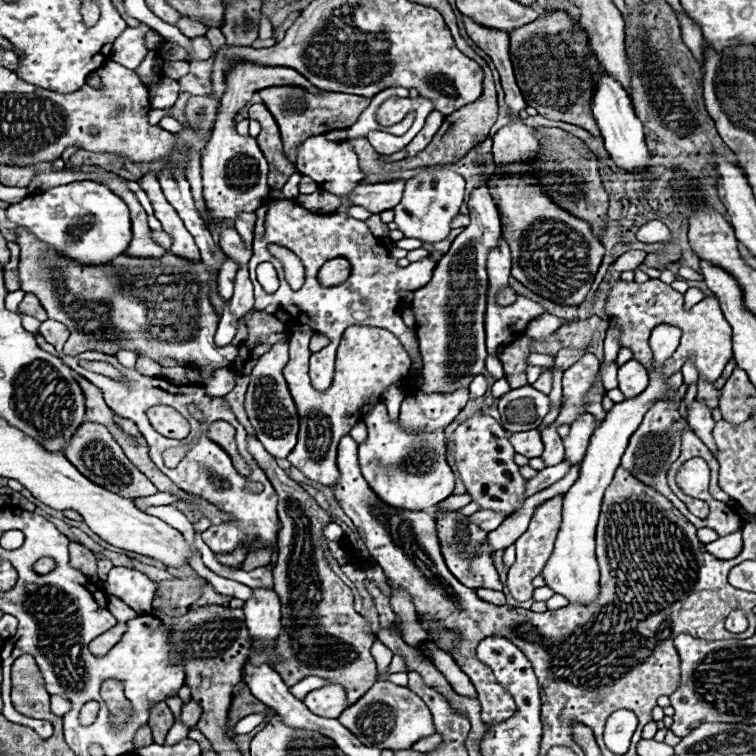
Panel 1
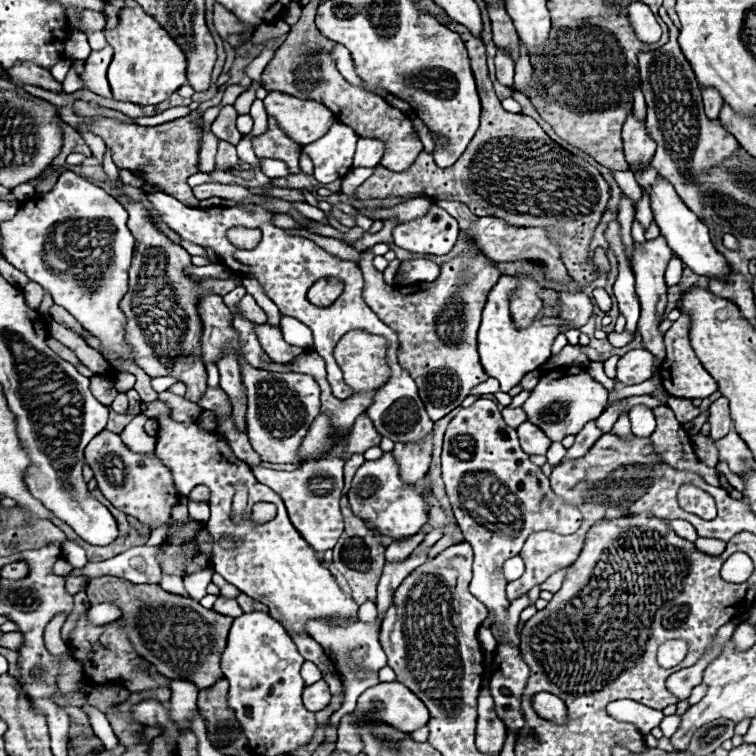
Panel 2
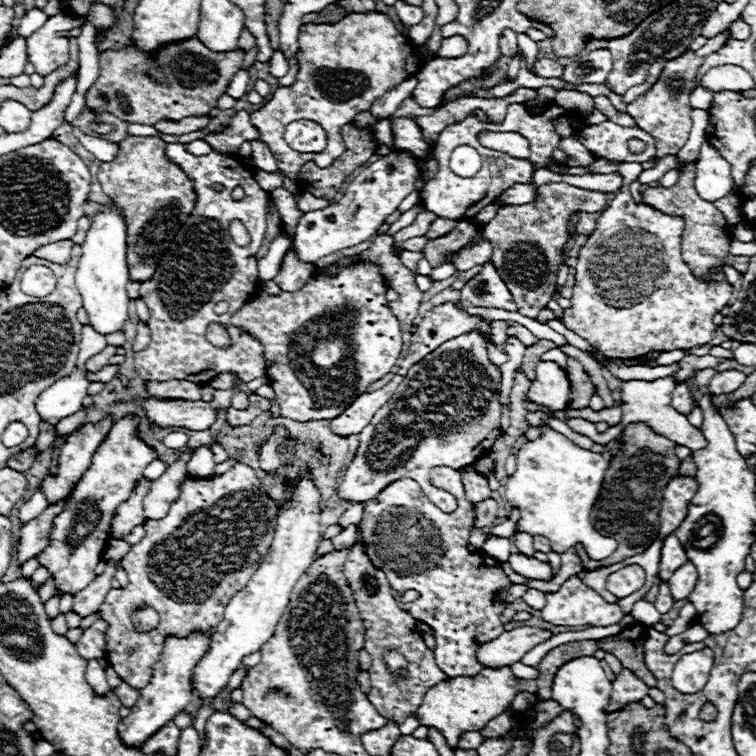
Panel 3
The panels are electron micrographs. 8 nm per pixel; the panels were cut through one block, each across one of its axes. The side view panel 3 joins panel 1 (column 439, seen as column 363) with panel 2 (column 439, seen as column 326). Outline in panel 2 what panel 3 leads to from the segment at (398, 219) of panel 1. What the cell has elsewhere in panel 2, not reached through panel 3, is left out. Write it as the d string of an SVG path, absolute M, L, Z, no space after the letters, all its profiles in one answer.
M440 206L432 208L416 220L400 222L394 230L394 244L420 254L448 254L458 238L458 222Z

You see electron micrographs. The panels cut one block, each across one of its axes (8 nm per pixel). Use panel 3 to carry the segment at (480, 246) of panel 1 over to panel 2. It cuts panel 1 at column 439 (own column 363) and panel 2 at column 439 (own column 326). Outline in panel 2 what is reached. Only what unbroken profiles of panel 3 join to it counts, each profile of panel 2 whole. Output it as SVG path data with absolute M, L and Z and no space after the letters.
M466 242L466 250L462 254L444 262L442 272L434 282L422 282L418 288L416 284L408 288L386 286L382 272L374 268L372 260L372 252L362 252L360 268L366 282L364 300L380 320L398 332L398 362L418 384L428 416L436 422L458 408L470 390L488 378L476 352L476 338L486 296L502 274L496 268L496 262L484 256L474 242Z

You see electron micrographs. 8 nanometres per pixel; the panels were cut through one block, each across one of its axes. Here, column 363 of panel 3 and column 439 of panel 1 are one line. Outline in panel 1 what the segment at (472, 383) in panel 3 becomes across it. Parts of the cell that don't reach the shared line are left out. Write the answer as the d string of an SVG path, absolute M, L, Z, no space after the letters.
M378 402L364 418L368 440L358 446L360 468L368 486L388 506L402 510L426 510L448 498L454 490L454 474L446 462L444 432L406 434L398 422L390 422L386 406Z

